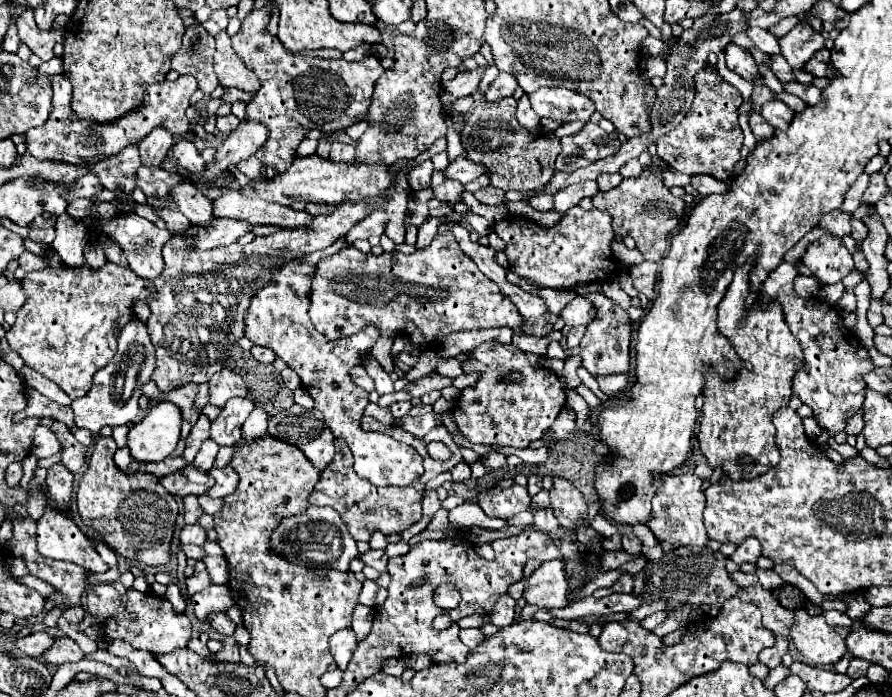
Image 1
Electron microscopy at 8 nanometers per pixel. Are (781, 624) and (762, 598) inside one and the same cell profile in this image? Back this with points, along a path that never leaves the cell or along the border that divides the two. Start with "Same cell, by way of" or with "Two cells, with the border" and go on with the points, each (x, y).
Same cell, by way of (776, 625)

